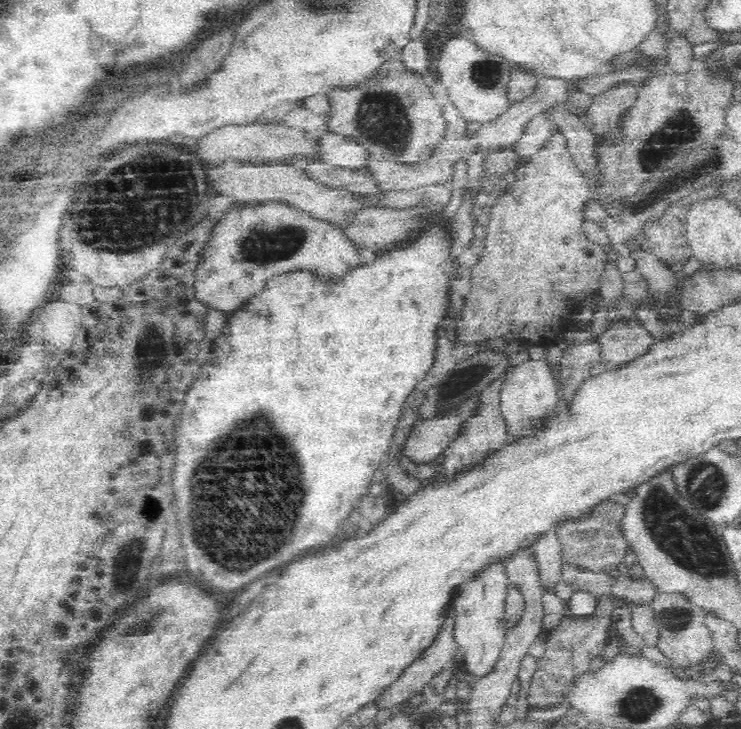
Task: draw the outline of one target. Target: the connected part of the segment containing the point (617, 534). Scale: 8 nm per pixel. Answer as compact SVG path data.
M608 498L591 508L580 520L560 522L554 531L561 542L563 563L594 573L616 571L628 549L628 542L621 526L624 513L625 505Z

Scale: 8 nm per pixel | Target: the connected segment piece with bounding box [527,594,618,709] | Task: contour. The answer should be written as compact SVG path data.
M613 594L598 595L594 614L584 617L563 616L554 628L548 630L546 651L542 658L537 659L537 668L528 688L527 700L531 708L549 709L564 702L577 678L589 670L591 660L603 650L607 632L611 629L610 615L616 608L617 600Z

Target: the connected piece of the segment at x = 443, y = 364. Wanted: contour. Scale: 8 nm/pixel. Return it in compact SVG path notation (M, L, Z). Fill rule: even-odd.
M446 336L438 337L433 366L426 373L424 380L415 386L418 393L424 394L429 387L437 385L456 366L458 360L454 357L455 346L454 340L448 340Z

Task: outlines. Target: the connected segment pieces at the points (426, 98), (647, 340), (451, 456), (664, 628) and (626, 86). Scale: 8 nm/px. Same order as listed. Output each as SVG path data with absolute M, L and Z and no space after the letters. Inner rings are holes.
M400 58L387 60L363 84L352 89L327 90L331 116L330 132L352 138L366 148L368 160L412 164L432 156L436 142L446 130L442 106L433 98L430 85L404 67Z
M613 318L609 329L598 335L597 343L602 360L617 368L629 359L644 355L655 341L646 328L634 321Z
M496 379L477 395L473 414L461 424L456 438L452 438L448 443L448 448L443 450L444 462L442 462L442 466L444 466L446 477L457 474L462 467L470 466L472 462L480 462L490 450L496 450L497 447L504 446L510 441L507 423L500 407L503 384L502 380Z
M657 592L651 602L655 621L659 630L657 648L666 658L669 658L669 667L685 669L698 666L713 650L713 636L704 623L704 609L684 596L681 592Z
M624 82L594 96L586 114L590 118L590 131L598 135L613 135L613 122L626 107L632 106L640 87L638 82Z

